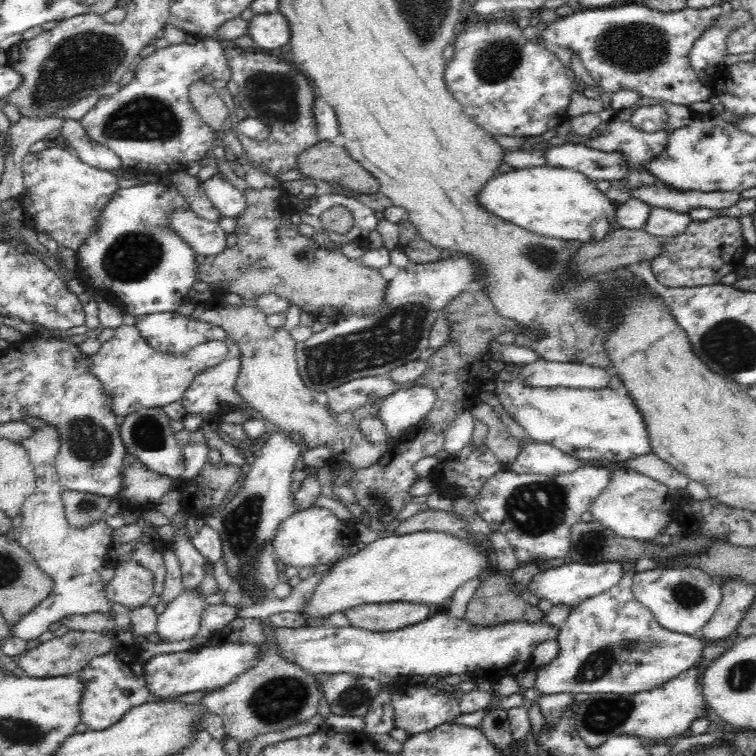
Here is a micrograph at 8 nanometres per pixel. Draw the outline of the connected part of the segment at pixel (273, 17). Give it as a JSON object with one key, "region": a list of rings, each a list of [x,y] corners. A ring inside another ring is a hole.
{"region":[[[268,12],[254,15],[248,21],[248,35],[254,39],[262,49],[276,50],[290,43],[290,25],[286,21],[285,16],[280,12]]]}

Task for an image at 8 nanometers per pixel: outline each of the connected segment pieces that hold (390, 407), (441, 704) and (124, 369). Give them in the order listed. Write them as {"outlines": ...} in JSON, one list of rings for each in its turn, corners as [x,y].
{"outlines":[[[[412,385],[398,389],[380,400],[378,417],[382,419],[387,434],[395,441],[424,419],[436,400],[436,391],[428,386]]],[[[415,685],[400,688],[392,693],[392,707],[394,707],[394,723],[396,728],[402,728],[410,736],[417,735],[438,728],[441,724],[450,723],[456,716],[462,714],[460,697],[458,694],[446,693],[444,689],[429,687],[429,685]]],[[[122,324],[115,330],[112,339],[100,344],[98,350],[86,361],[90,363],[90,366],[88,366],[90,373],[96,376],[98,382],[102,383],[106,395],[110,395],[110,409],[114,411],[116,416],[125,417],[139,408],[164,407],[166,404],[180,401],[188,386],[192,384],[194,376],[198,376],[200,372],[226,361],[229,352],[226,343],[212,340],[199,344],[183,353],[162,353],[162,351],[152,348],[142,338],[136,325]]]]}

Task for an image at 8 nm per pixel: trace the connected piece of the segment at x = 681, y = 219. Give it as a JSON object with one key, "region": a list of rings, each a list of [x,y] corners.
{"region":[[[651,207],[650,216],[648,216],[643,229],[663,239],[670,239],[682,234],[688,228],[690,220],[693,218],[688,214],[666,208]]]}

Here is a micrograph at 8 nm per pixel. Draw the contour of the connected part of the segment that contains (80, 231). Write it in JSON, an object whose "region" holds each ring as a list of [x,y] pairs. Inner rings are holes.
{"region":[[[58,146],[28,153],[22,161],[22,174],[25,192],[21,197],[28,198],[22,222],[34,232],[42,232],[58,245],[75,251],[90,234],[90,228],[96,228],[96,218],[119,190],[119,176],[82,162],[74,149]]]}

